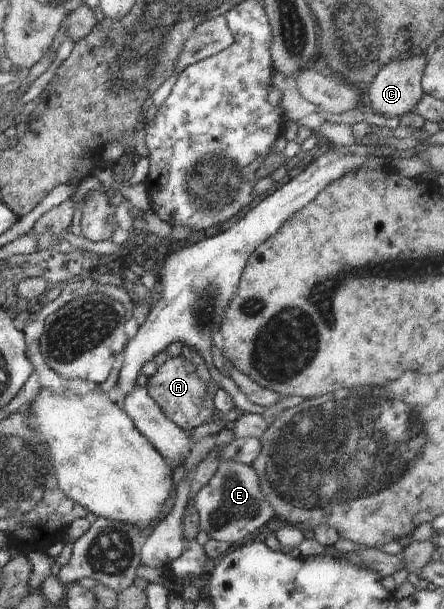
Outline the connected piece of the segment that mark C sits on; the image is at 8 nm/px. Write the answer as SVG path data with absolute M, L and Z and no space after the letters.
M426 54L416 55L408 57L406 60L390 61L382 70L378 71L364 93L365 103L371 106L373 113L392 118L393 116L401 117L413 111L415 104L424 95L421 78L426 66L425 56Z

